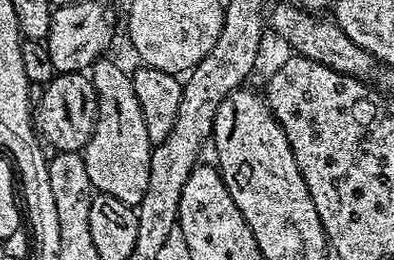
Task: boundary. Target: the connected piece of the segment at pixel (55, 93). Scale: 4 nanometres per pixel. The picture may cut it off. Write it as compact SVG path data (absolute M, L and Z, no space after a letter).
M59 72L42 89L36 101L36 128L45 143L56 146L58 152L81 152L94 129L94 120L98 117L98 99L94 83L86 72Z

